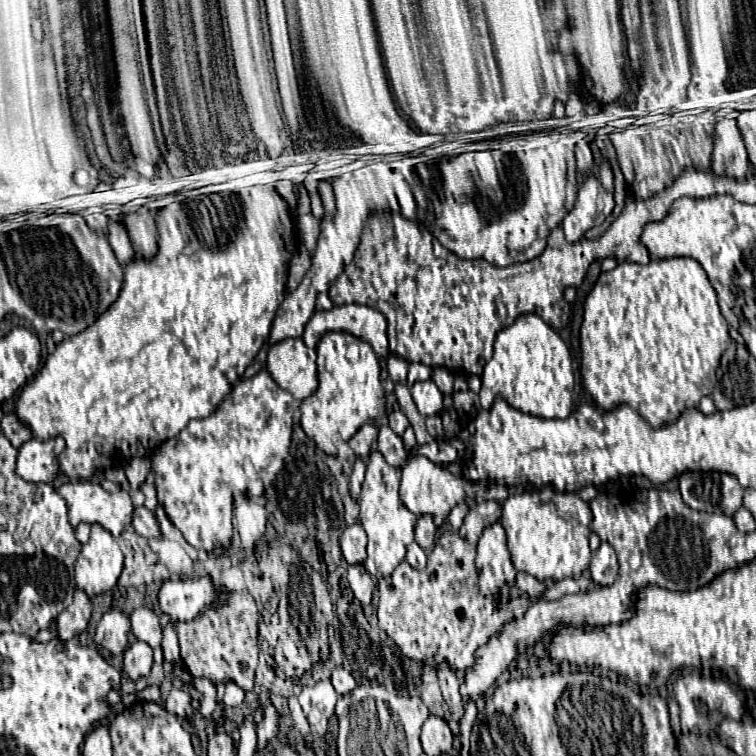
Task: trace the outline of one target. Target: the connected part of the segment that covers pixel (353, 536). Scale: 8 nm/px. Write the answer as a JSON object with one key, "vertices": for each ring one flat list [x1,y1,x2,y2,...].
{"vertices":[[359,524,347,526,341,536,341,552,343,552,345,560,349,564,363,564,367,558,365,546,367,546,365,530]]}

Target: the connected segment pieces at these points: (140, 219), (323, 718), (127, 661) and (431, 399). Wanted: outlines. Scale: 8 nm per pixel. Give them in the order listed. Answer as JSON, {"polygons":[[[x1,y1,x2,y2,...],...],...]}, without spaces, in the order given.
{"polygons":[[[145,208,137,212,127,212,123,224,135,248,135,254,143,258,153,258,157,254,157,230,151,214]],[[321,680,311,688,303,688,299,694,299,704,311,726,313,736,323,736,327,732,327,722,335,712,335,702,339,694,333,690,329,680]],[[133,640,123,654,123,672,135,682,141,676,147,676,153,666,153,652,151,646,145,642]],[[433,380,415,382,411,386,411,394,413,394,413,400,415,400,415,404,423,416,433,416,441,410,443,394,439,392,439,388,435,386]]]}

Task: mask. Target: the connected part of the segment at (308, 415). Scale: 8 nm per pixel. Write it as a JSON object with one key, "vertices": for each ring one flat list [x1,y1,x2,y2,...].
{"vertices":[[329,332,317,344,319,388,301,402,299,424,303,432,325,454,337,454,337,438,349,440,367,420,377,420,385,412,385,392,379,378,379,358,373,348,349,334]]}

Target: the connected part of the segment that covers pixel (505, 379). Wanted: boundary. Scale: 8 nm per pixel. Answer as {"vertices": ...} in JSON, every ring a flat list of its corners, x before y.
{"vertices":[[537,314,519,316,497,334,495,352,483,368,481,382,479,401,485,410,493,406,495,396,503,396,513,408,539,418,567,418,573,410,575,376,569,348]]}

